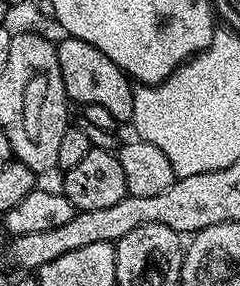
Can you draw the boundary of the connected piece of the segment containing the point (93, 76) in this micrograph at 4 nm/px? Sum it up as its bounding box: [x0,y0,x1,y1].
[56,37,134,124]

